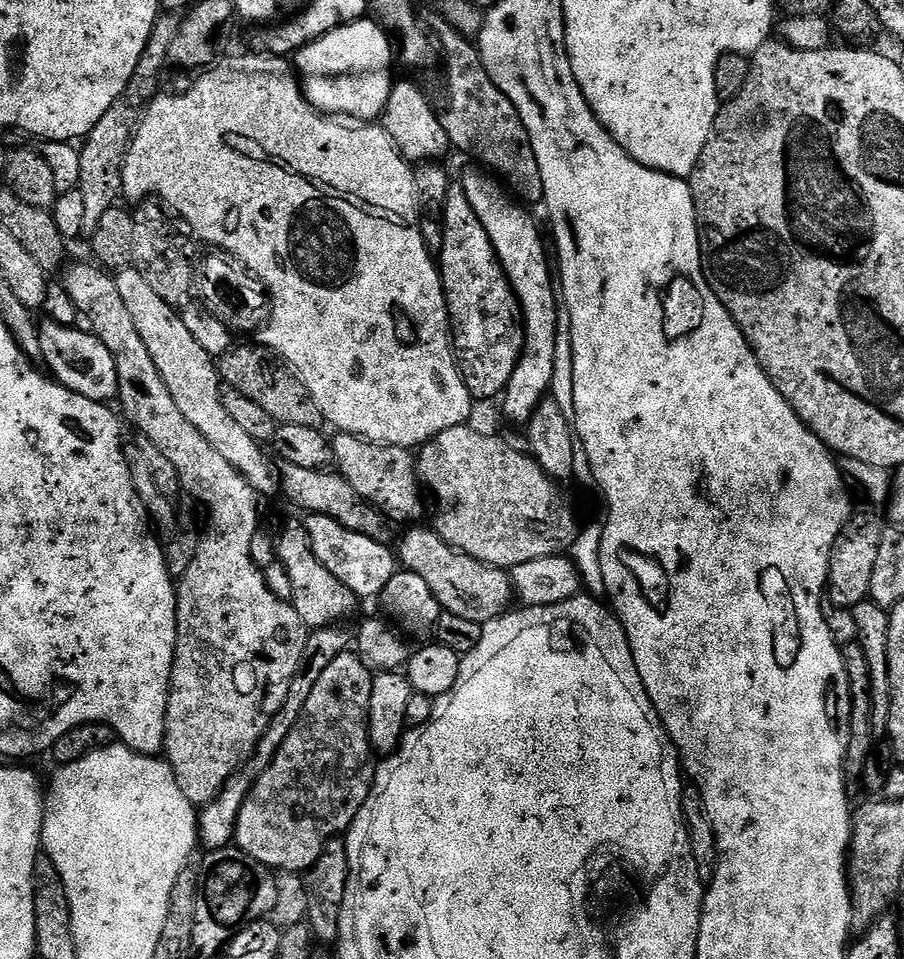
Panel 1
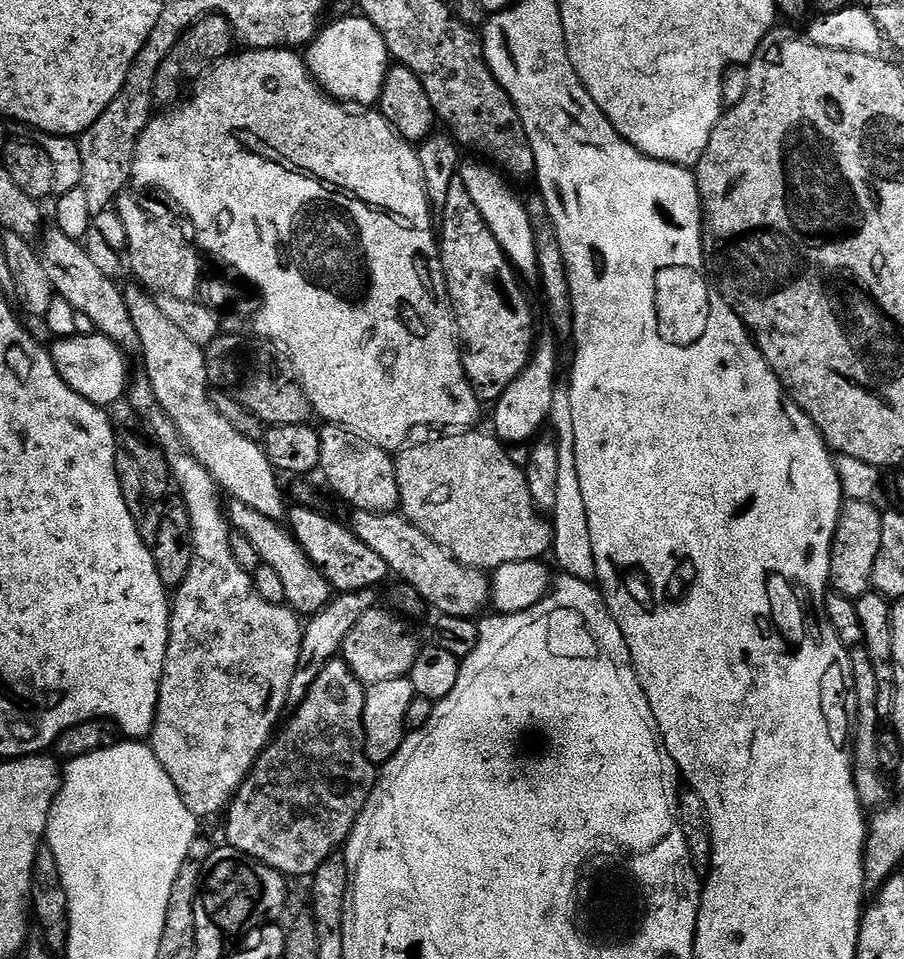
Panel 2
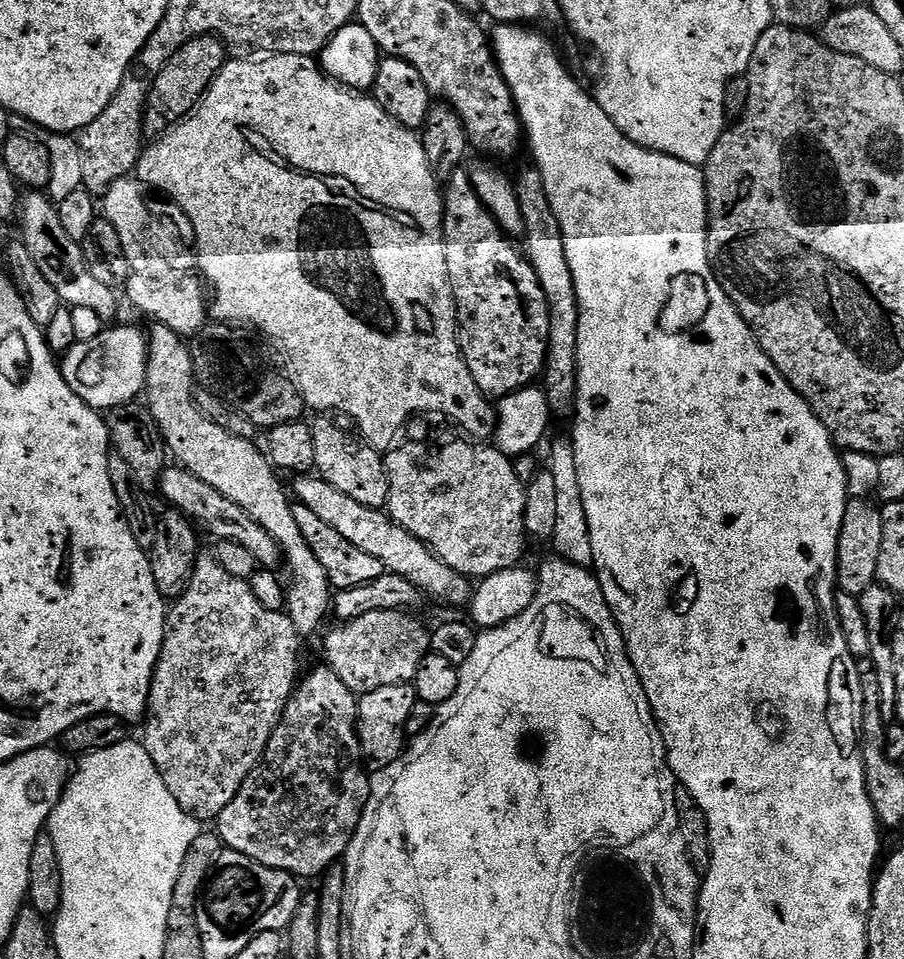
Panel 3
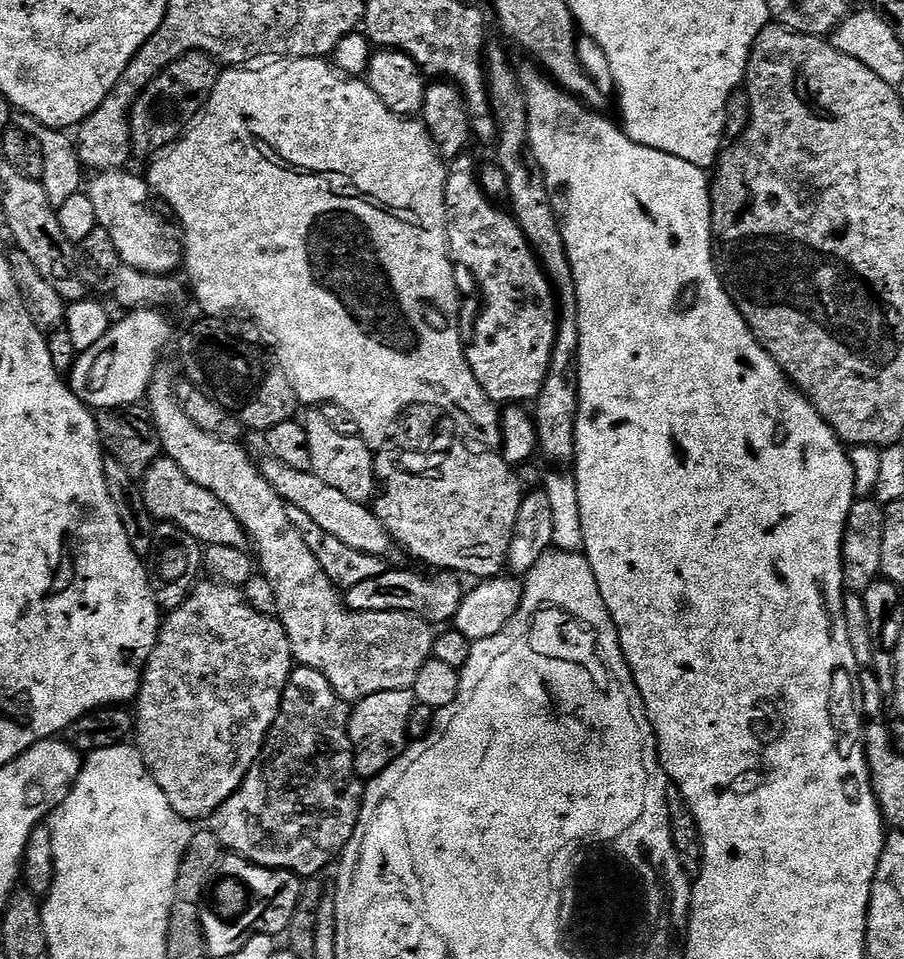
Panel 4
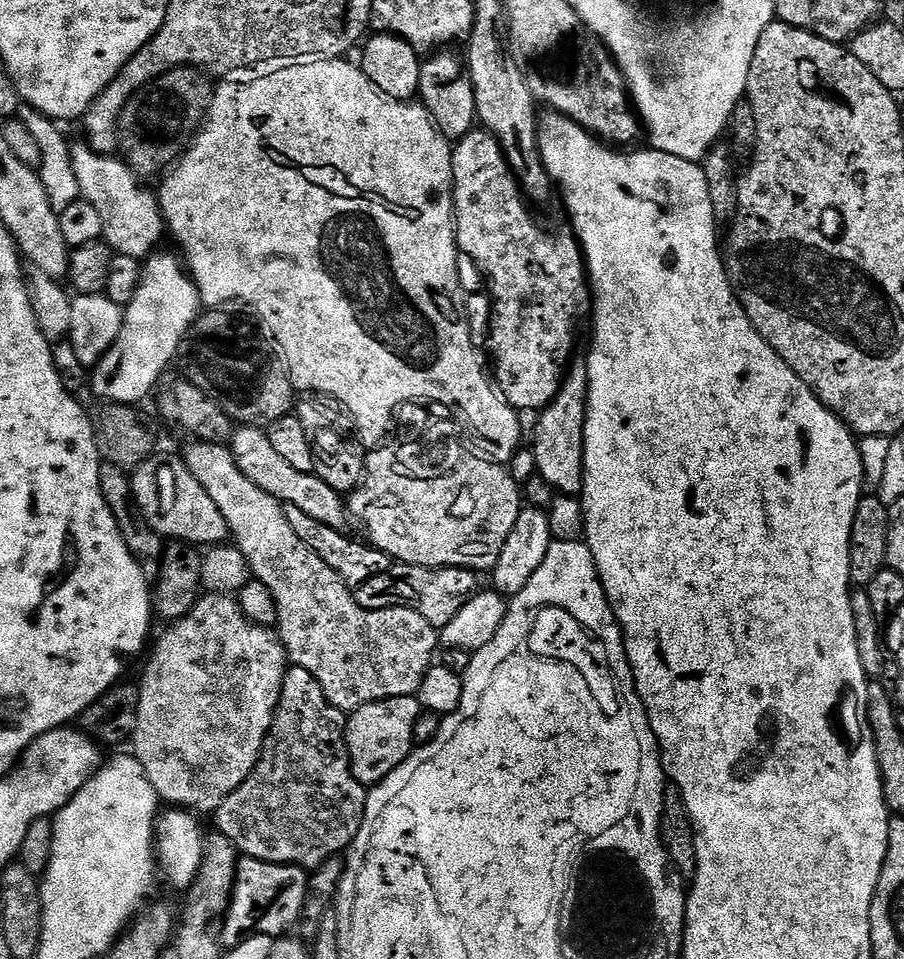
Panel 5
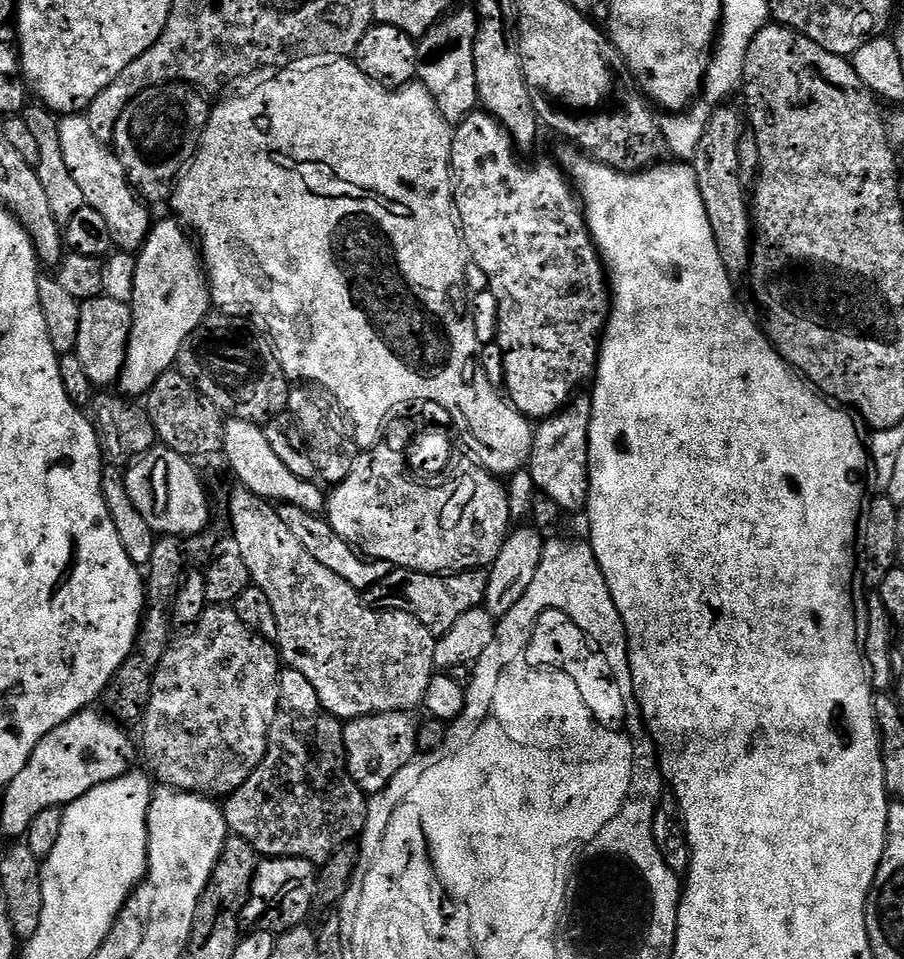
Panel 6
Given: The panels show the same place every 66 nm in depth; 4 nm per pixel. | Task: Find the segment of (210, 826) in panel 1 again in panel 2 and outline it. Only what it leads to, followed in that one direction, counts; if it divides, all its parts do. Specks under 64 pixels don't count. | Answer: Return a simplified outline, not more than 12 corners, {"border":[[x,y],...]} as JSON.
{"border":[[374,588],[333,595],[303,625],[287,703],[294,710],[377,607]]}

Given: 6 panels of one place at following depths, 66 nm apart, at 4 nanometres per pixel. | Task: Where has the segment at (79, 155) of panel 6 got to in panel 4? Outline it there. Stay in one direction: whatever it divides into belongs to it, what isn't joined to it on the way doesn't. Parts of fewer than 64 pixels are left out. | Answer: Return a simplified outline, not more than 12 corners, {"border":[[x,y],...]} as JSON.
{"border":[[104,170],[87,185],[96,223],[125,268],[167,276],[179,235],[148,205],[143,175]]}

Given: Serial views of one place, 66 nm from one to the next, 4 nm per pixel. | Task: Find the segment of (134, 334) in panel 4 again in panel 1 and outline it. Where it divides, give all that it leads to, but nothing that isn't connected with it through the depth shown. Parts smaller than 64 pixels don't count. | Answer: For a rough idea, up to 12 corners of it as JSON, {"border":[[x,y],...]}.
{"border":[[44,322],[47,371],[85,400],[117,399],[114,358],[98,337]]}

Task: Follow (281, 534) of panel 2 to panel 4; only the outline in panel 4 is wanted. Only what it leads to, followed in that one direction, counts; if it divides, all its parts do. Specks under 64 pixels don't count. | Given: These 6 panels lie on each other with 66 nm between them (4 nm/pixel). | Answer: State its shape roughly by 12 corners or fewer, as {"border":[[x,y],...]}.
{"border":[[161,458],[142,477],[153,521],[205,546],[249,551],[242,522],[182,466]]}

